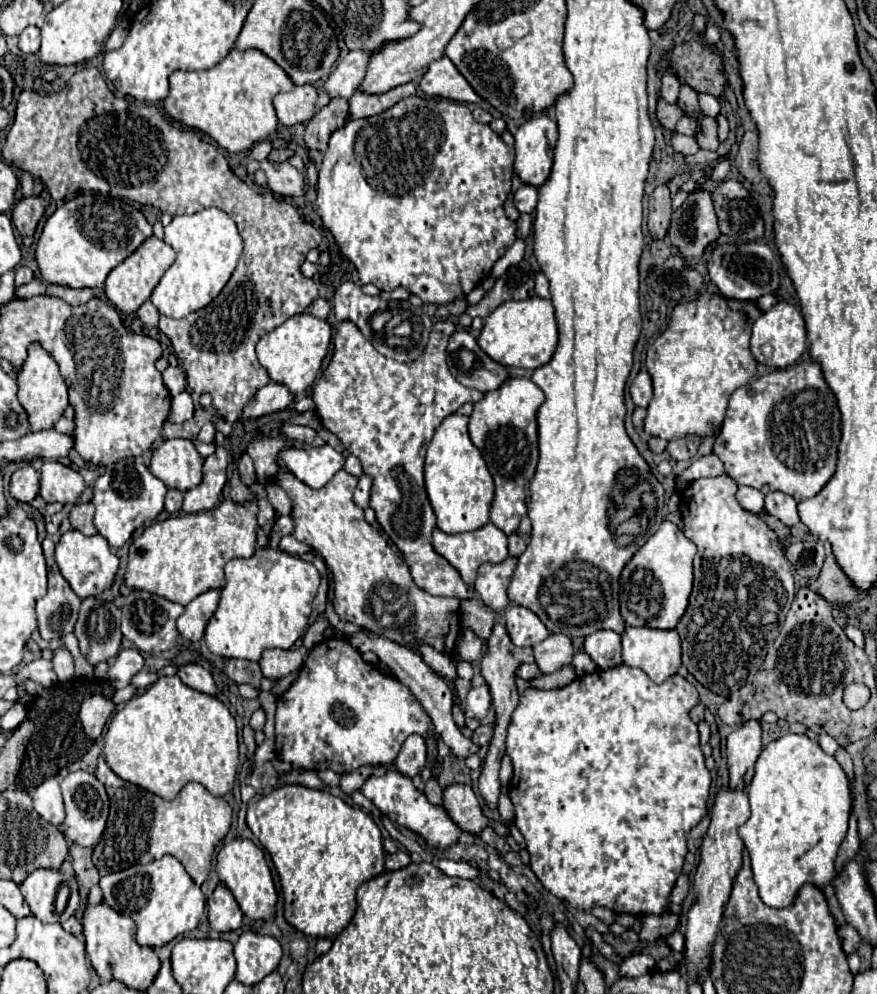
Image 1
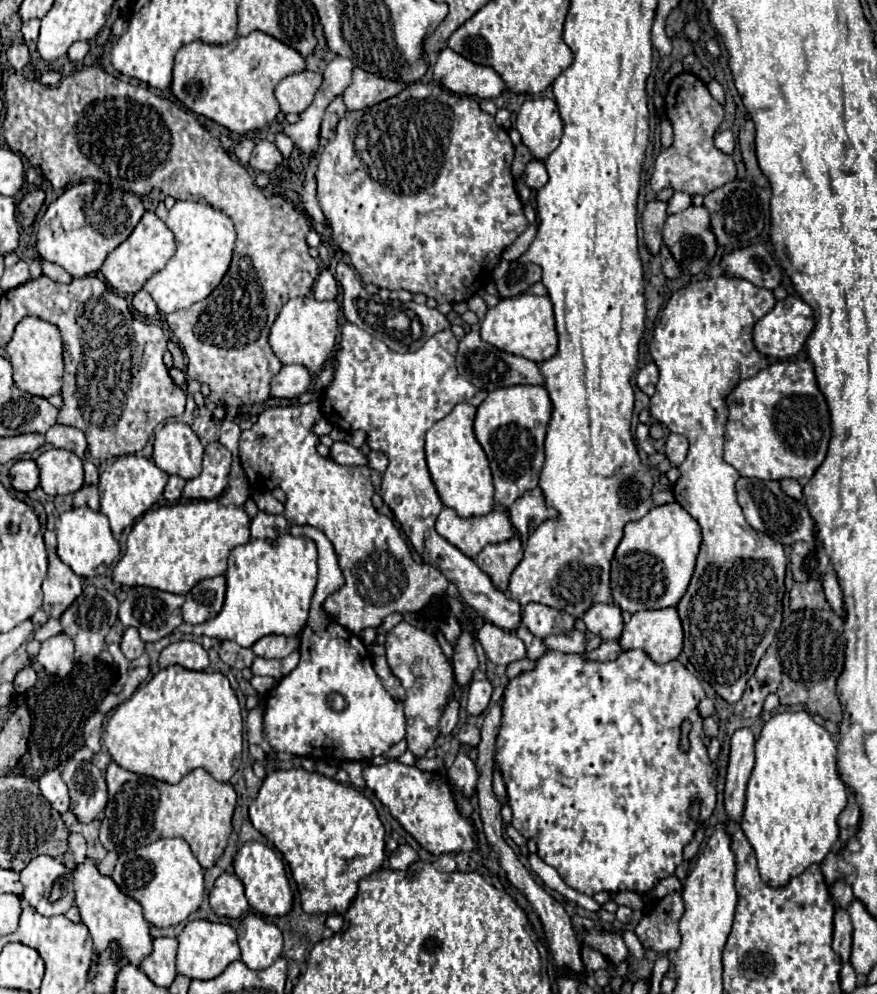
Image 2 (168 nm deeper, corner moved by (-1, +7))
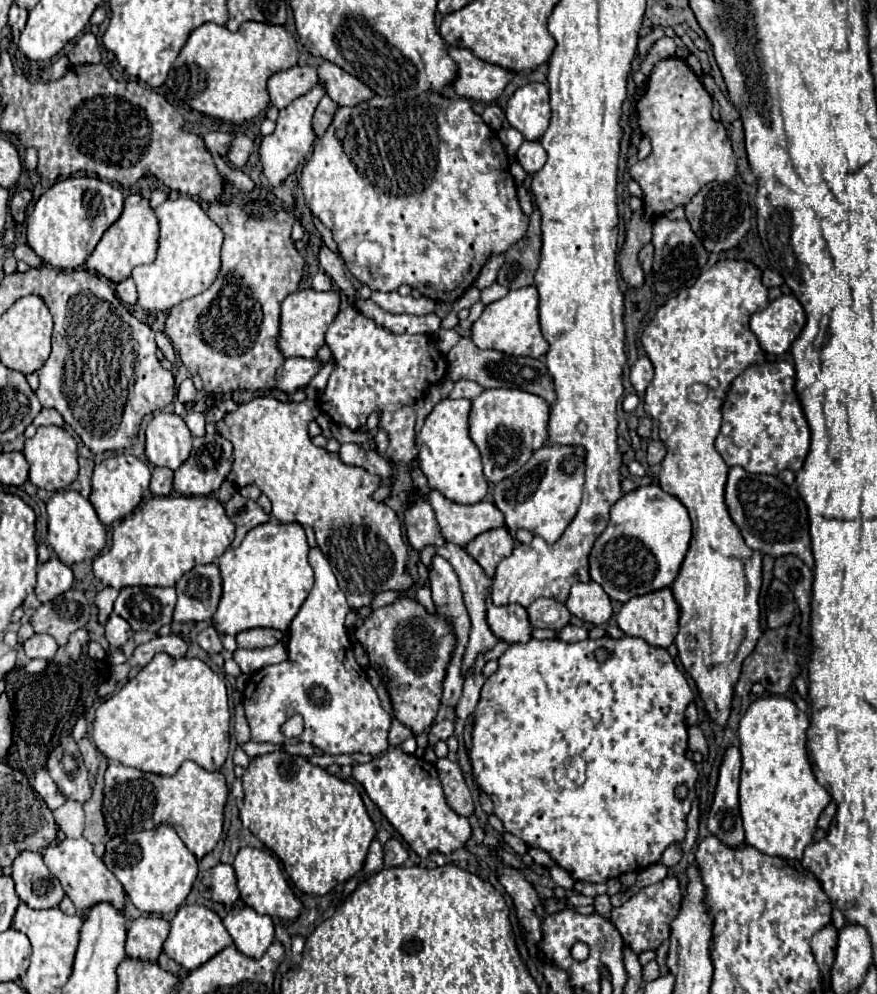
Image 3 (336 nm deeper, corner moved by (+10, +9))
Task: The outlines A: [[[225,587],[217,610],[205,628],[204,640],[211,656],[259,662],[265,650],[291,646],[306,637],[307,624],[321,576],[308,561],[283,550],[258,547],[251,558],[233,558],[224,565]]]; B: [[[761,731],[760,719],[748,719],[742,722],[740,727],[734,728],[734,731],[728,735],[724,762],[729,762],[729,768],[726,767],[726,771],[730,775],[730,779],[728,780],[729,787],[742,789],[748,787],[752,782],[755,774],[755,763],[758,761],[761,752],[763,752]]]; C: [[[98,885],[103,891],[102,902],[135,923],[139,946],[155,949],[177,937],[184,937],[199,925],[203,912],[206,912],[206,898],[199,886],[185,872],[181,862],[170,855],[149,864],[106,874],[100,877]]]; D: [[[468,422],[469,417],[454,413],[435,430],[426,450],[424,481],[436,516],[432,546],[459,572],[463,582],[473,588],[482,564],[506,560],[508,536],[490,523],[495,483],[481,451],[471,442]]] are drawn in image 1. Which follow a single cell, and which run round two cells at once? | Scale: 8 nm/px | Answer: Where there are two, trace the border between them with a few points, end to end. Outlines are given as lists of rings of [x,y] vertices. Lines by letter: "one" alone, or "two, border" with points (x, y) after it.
A: one
B: one
C: one
D: two, border (490, 523), (486, 523), (473, 531), (452, 534), (436, 529)

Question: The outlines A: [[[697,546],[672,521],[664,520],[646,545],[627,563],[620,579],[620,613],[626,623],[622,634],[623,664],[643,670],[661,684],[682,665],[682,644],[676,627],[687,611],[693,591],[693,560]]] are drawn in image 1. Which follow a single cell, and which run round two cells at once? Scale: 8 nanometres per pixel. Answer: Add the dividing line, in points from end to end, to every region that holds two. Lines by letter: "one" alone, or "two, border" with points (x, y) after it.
A: two, border (626, 627), (644, 625), (656, 629), (675, 629)

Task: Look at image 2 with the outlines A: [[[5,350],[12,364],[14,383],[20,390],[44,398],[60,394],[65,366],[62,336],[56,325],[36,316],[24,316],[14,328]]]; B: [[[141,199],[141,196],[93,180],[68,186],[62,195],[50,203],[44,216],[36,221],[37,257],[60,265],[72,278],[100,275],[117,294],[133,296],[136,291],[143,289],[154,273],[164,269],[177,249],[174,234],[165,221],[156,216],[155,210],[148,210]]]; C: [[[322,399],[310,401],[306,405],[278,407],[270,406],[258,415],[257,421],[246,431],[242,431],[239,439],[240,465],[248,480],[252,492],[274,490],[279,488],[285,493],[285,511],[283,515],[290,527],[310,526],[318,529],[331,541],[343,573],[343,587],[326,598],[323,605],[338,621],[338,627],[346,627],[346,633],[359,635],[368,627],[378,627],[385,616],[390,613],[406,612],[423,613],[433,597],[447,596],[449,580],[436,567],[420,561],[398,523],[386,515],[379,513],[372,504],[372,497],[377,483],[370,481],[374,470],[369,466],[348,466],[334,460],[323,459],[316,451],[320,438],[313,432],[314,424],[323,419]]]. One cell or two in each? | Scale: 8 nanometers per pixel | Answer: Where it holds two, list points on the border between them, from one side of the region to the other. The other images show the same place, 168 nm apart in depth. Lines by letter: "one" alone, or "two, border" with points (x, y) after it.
A: one
B: two, border (147, 209), (141, 215), (129, 235), (105, 257), (98, 271), (99, 274)
C: one

